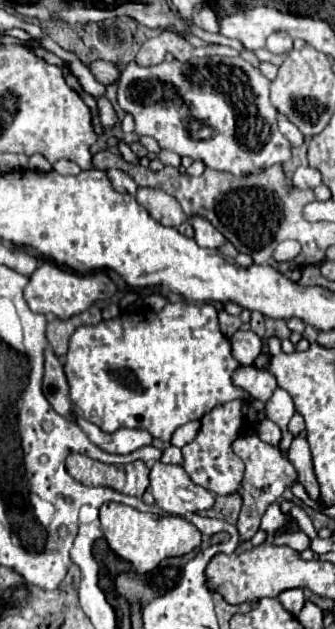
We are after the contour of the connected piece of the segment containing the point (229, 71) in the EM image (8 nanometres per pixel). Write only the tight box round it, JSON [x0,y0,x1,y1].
[118,57,292,175]

